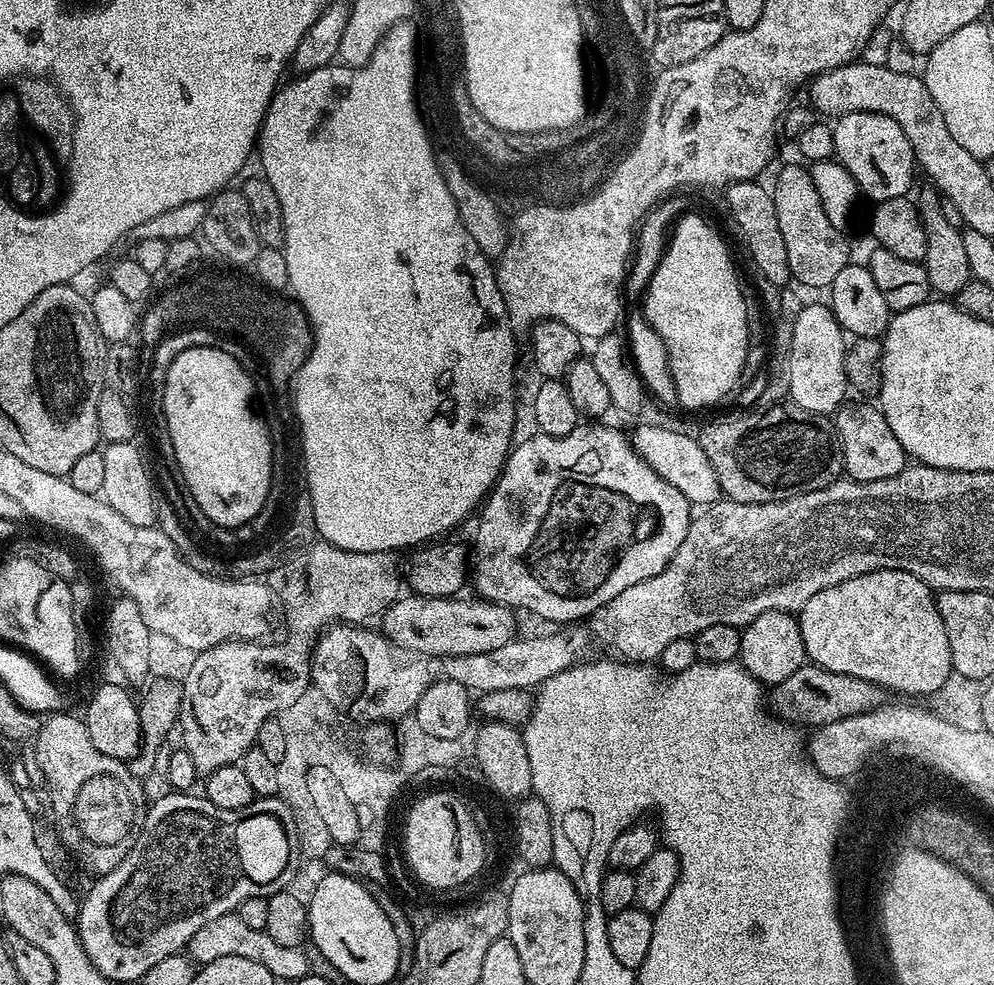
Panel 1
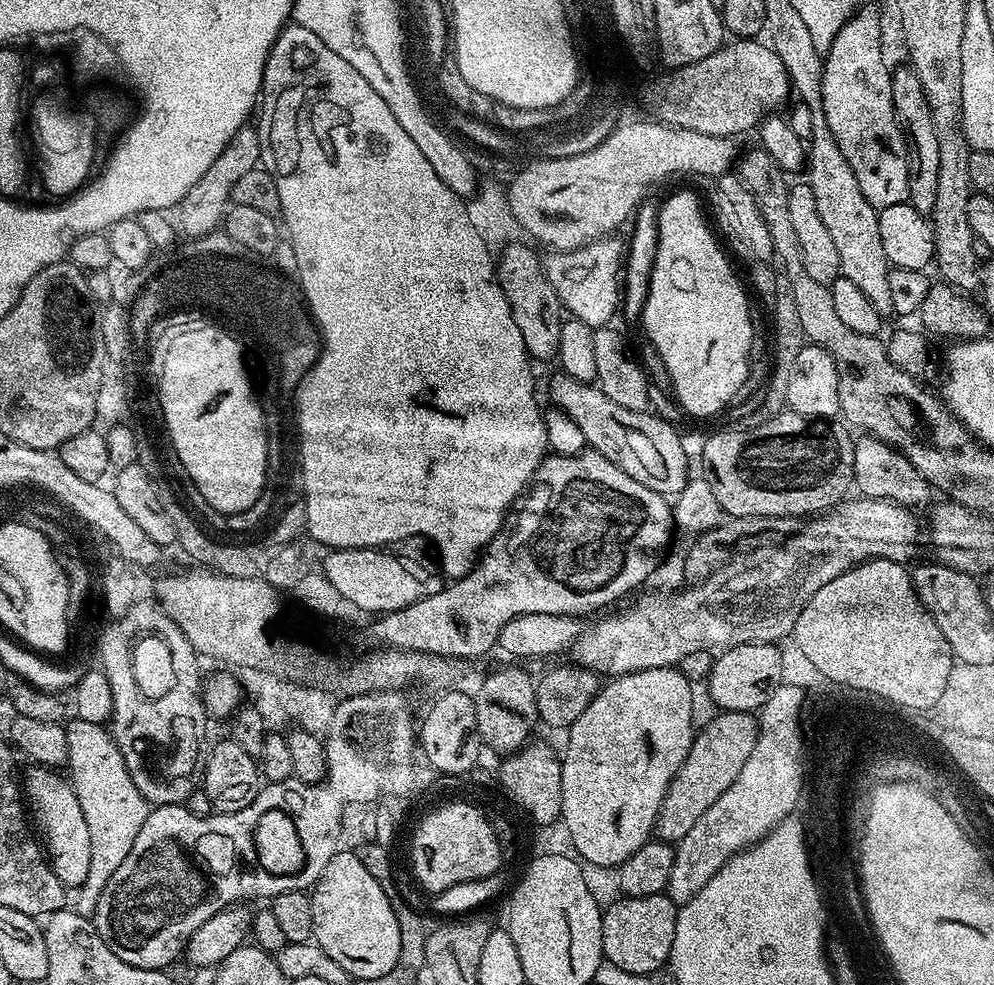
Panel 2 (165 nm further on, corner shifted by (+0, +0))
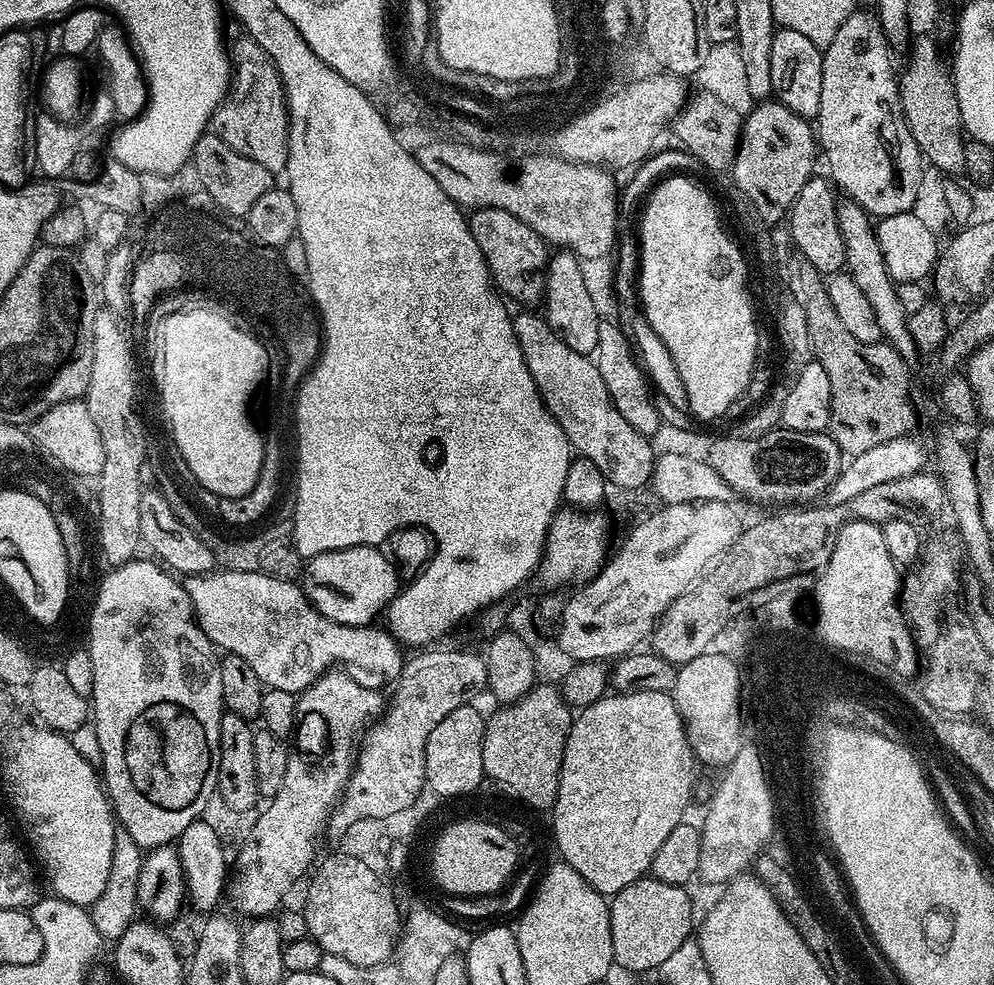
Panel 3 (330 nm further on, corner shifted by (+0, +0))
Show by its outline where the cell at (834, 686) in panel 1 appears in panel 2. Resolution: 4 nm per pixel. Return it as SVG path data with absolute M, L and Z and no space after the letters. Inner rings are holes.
M751 712L715 713L717 716L697 731L692 737L692 745L682 762L682 766L674 774L662 804L658 810L654 836L657 840L673 846L680 843L694 827L694 822L722 798L722 794L742 774L742 766L746 766L746 758L750 758L750 750L754 750L754 742L758 735L758 720Z

